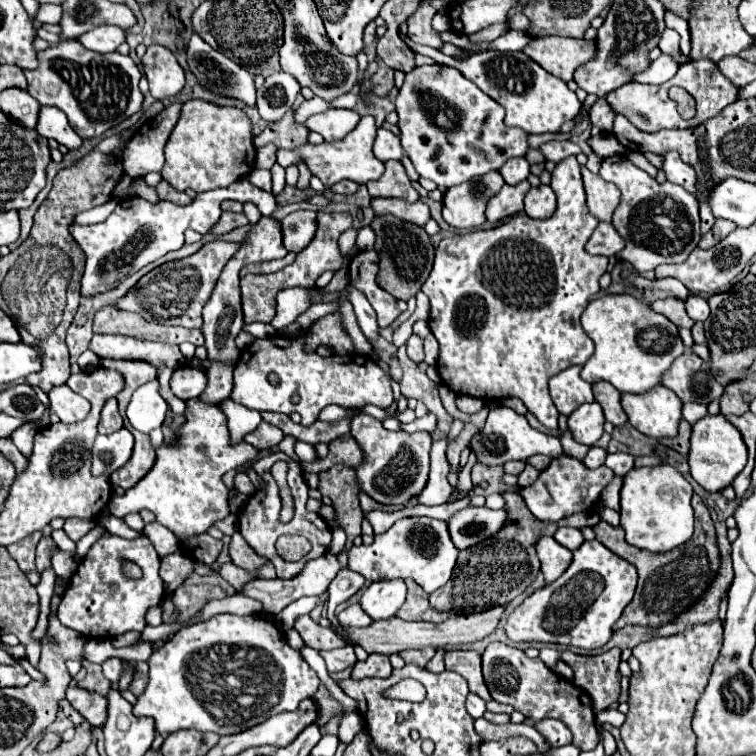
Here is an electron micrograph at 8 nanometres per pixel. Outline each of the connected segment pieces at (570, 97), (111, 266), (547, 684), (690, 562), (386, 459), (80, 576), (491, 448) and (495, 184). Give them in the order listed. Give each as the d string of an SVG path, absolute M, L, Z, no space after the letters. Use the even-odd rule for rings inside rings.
M399 31L400 38L415 52L434 59L439 64L456 66L468 80L472 80L484 94L504 106L506 110L506 126L522 128L528 134L542 134L542 132L560 132L560 126L566 120L572 120L582 104L576 94L566 86L564 80L548 74L540 64L528 58L524 52L498 52L498 50L484 50L474 52L464 60L442 54L439 50L415 44L406 40Z
M250 174L246 178L238 178L226 188L208 190L198 194L190 204L180 206L168 200L158 200L156 204L140 198L140 196L126 196L118 202L116 210L98 224L78 226L72 224L70 232L74 240L86 254L86 270L82 278L82 294L98 294L118 286L128 274L134 274L148 262L158 260L166 252L178 250L184 246L184 232L192 228L200 234L208 234L208 230L220 218L220 202L222 200L238 200L238 202L254 202L264 216L272 216L278 210L278 200L272 192L266 192L250 182Z
M492 642L482 654L482 674L494 700L514 706L518 712L532 720L562 720L574 736L572 744L580 750L592 750L598 746L600 734L596 728L592 698L582 688L574 686L570 680L554 674L540 658L528 658L520 648L502 642Z
M694 494L692 508L696 516L694 536L682 544L680 548L674 548L674 552L662 552L662 554L650 554L650 550L638 550L636 546L630 546L622 534L620 526L610 526L608 522L598 522L594 526L596 540L602 542L606 548L610 548L614 554L626 558L632 562L638 570L638 588L632 598L632 602L624 608L622 616L618 620L666 620L674 622L678 616L688 612L712 586L718 568L720 568L720 550L716 542L716 528L710 518L708 508L704 506L702 498Z
M358 414L352 418L350 434L356 438L366 458L366 462L356 468L360 490L380 504L406 504L414 494L422 492L430 470L432 436L428 432L390 432L380 420L367 414Z
M114 534L102 536L92 544L88 554L82 558L78 572L68 582L68 588L58 606L58 620L84 634L86 638L114 638L128 630L144 630L146 628L146 612L152 606L158 606L164 592L164 582L158 574L160 556L156 554L152 542L142 536L136 540L124 540ZM120 560L132 560L142 568L140 580L128 580L122 576Z
M498 406L498 408L490 410L482 434L476 434L472 438L470 448L478 454L478 460L488 466L504 464L508 460L526 460L534 454L546 454L550 458L556 458L562 454L560 438L544 434L540 430L534 430L524 416L516 414L512 408L506 408L506 406Z
M488 172L482 178L474 178L474 182L448 188L442 198L444 220L460 230L482 226L486 222L484 216L486 204L494 194L498 194L502 186L504 186L502 174Z

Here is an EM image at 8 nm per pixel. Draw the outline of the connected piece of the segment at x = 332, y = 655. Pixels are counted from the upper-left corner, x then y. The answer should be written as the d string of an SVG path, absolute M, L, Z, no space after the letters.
M350 644L344 648L320 652L320 656L324 658L328 672L342 672L344 668L352 668L356 664L356 654L354 654L354 648Z

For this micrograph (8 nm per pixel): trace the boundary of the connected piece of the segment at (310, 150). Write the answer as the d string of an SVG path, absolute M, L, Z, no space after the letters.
M362 116L358 126L344 140L322 142L318 146L304 144L298 150L278 150L278 162L280 162L280 166L286 168L290 164L296 164L302 158L306 162L306 166L310 168L310 172L316 174L324 182L326 188L330 188L332 184L336 184L340 180L354 180L358 184L366 184L370 180L378 180L384 174L384 162L378 160L372 152L376 130L378 128L376 128L374 116Z

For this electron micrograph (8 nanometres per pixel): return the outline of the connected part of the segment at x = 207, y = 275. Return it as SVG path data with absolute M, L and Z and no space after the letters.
M206 242L196 254L166 262L154 270L150 270L146 276L138 280L134 288L128 290L126 296L116 300L116 308L126 312L136 312L148 322L160 322L168 326L184 326L184 328L200 328L202 326L202 308L206 300L210 298L216 280L224 268L224 264L230 260L230 256L238 250L238 244L232 242Z

